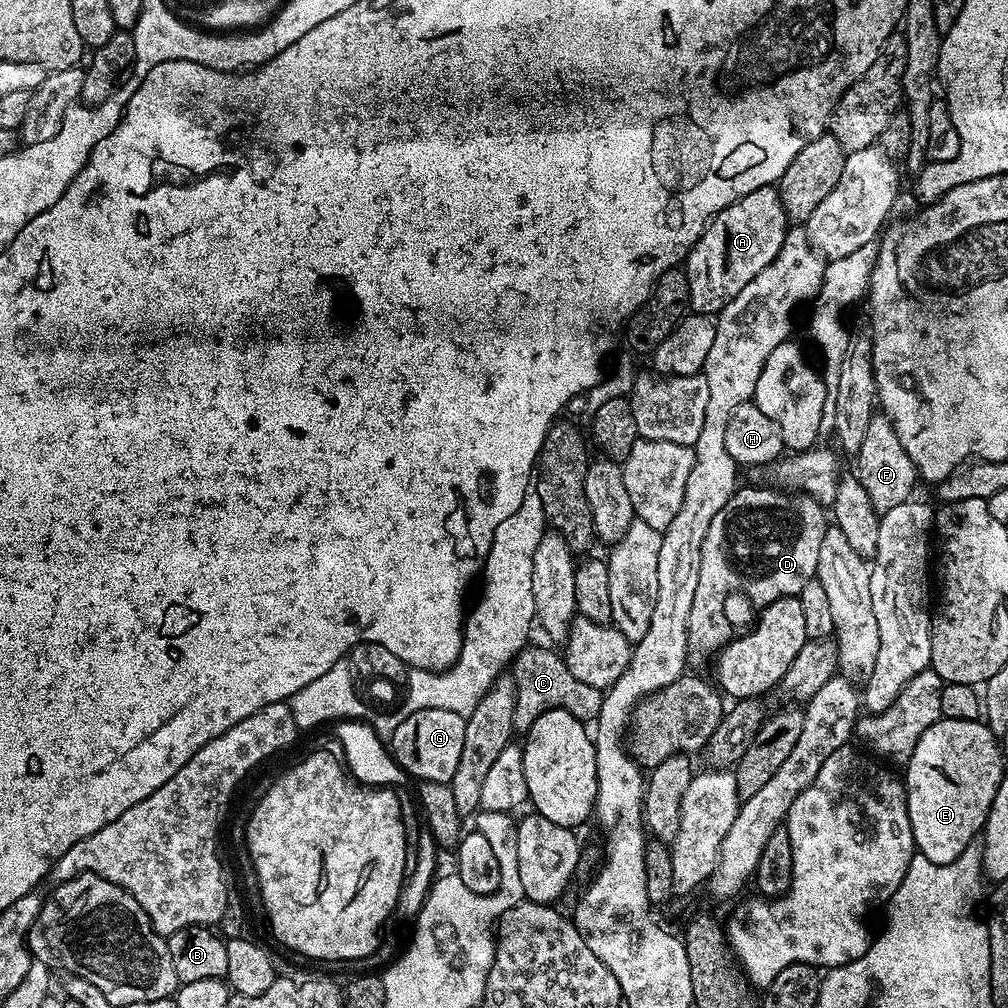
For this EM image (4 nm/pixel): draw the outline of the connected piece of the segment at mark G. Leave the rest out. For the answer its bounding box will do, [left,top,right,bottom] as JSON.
[390,710,466,785]

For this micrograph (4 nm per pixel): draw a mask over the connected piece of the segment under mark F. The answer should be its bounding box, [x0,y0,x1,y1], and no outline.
[854,414,918,513]

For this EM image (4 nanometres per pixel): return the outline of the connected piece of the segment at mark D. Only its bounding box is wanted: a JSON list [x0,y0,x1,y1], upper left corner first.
[688,486,826,664]

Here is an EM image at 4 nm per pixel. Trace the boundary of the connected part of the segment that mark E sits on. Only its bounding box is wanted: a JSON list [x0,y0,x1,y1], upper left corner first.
[902,718,1006,864]

